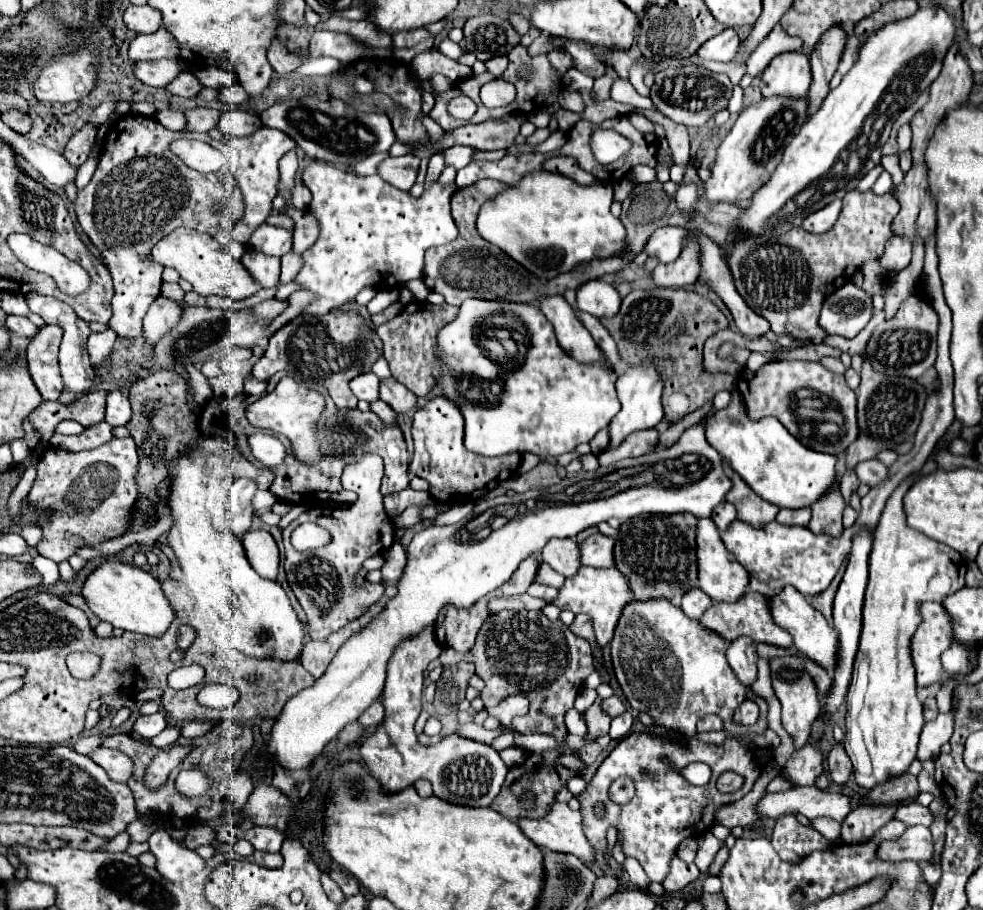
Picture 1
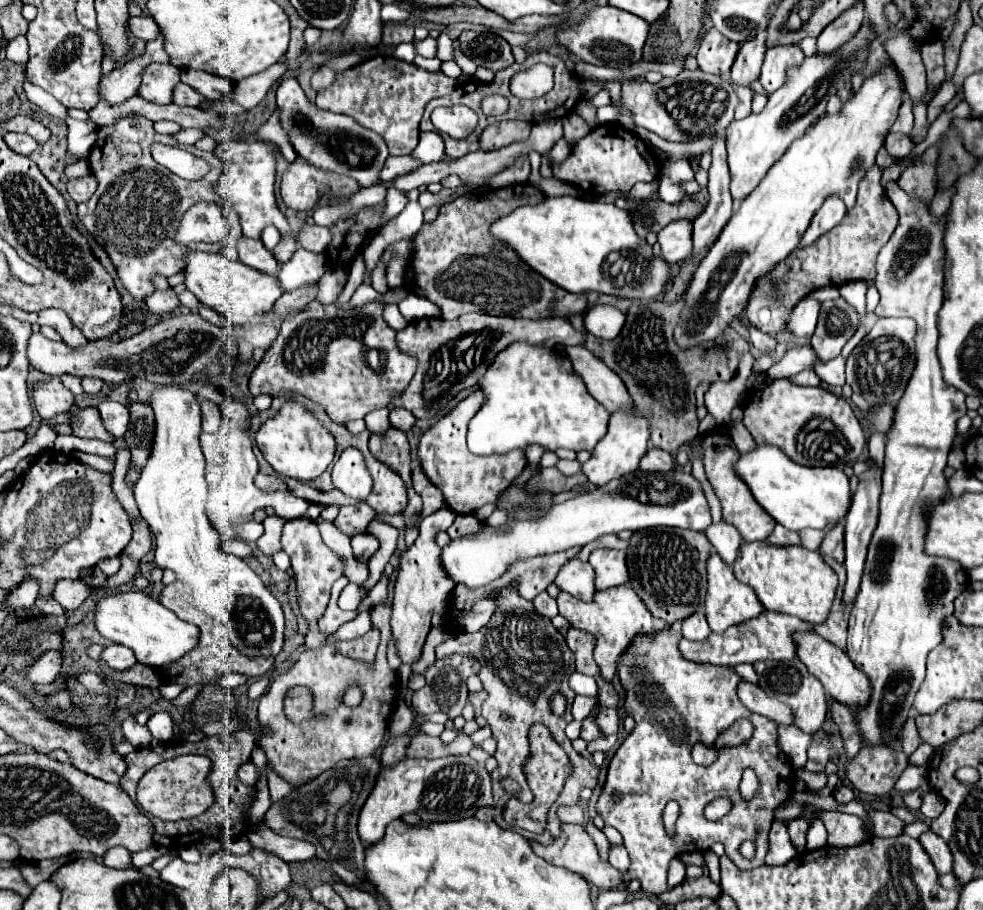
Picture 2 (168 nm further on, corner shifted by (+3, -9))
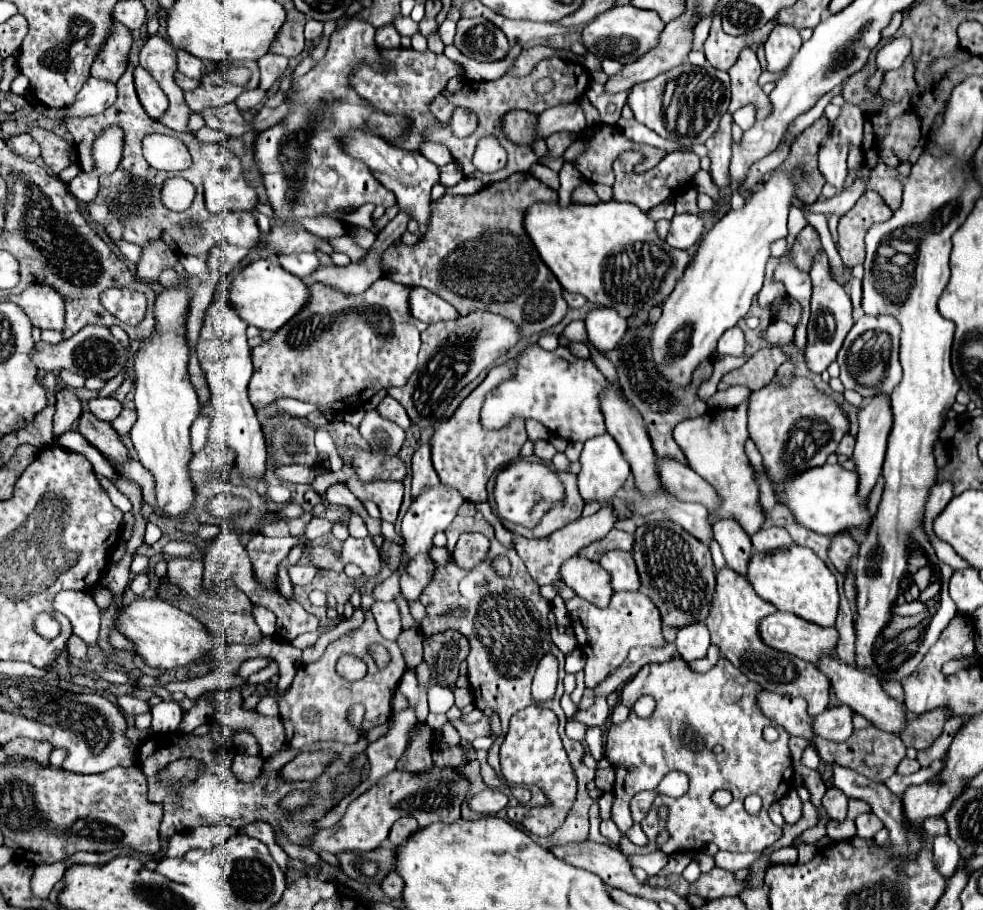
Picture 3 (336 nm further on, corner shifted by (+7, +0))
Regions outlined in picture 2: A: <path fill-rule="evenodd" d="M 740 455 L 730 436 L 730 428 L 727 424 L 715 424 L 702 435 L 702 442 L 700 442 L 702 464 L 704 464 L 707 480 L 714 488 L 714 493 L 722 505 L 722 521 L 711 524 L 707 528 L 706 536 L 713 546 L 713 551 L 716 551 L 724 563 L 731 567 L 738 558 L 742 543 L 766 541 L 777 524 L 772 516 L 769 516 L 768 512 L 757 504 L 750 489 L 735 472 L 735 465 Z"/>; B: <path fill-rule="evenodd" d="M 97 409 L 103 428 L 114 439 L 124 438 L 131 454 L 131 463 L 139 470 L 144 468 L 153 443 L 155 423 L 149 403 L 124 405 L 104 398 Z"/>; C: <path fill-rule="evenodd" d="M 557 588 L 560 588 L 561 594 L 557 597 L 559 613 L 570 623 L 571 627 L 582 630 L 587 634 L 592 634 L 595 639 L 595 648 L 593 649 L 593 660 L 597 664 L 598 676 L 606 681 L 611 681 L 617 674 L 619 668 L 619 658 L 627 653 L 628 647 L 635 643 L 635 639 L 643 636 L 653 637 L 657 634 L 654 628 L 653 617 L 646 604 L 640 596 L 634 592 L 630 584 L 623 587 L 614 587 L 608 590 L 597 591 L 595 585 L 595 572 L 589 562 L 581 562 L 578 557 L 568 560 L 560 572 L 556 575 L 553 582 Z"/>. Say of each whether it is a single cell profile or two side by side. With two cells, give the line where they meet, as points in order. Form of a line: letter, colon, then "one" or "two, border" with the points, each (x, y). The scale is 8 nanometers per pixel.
A: two, border (722, 521), (731, 523), (744, 541)
B: two, border (129, 405), (129, 419), (124, 437)
C: two, border (597, 591), (590, 602), (580, 600), (565, 591), (561, 592)

